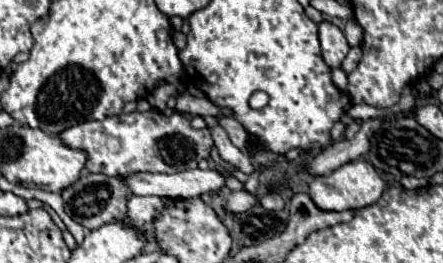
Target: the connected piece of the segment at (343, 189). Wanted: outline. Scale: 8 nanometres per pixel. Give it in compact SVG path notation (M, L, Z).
M354 160L348 164L342 164L334 172L326 176L316 176L310 184L310 196L316 202L318 208L324 210L354 210L354 208L364 208L374 204L384 192L384 182L376 174L374 166L366 160Z

